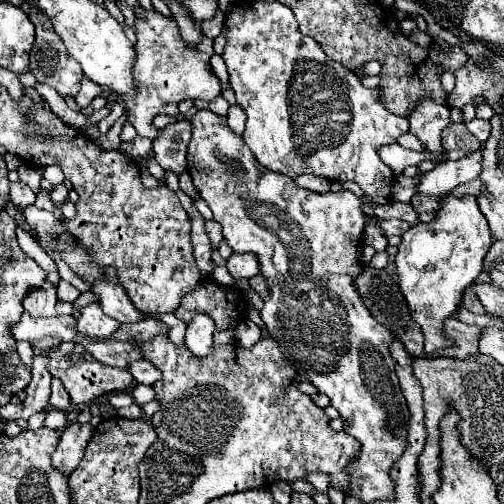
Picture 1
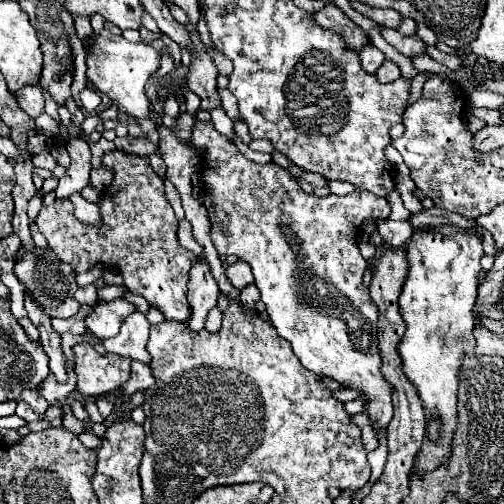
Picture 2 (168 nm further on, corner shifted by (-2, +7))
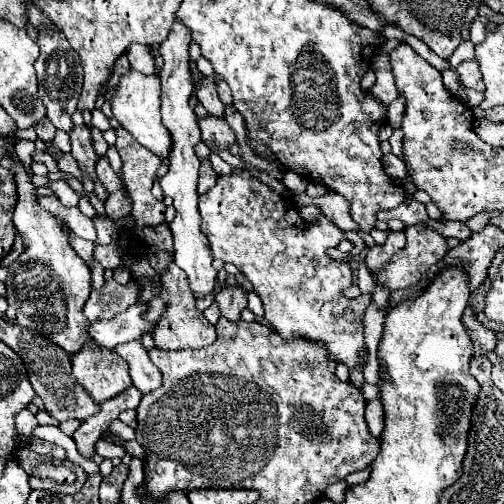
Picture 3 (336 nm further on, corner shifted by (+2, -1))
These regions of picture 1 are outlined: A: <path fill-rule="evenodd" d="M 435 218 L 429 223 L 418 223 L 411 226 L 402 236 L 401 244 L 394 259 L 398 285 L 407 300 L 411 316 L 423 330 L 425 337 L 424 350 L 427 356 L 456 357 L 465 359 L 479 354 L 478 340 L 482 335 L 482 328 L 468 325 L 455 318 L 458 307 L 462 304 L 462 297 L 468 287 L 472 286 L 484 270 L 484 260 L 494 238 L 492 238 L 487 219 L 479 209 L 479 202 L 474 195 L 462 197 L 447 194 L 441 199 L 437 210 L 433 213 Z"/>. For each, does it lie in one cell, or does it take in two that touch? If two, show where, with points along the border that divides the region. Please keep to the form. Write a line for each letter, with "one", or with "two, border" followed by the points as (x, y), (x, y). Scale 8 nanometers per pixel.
A: two, border (453, 316), (448, 316), (441, 328), (451, 343), (447, 347), (436, 349), (430, 356)

